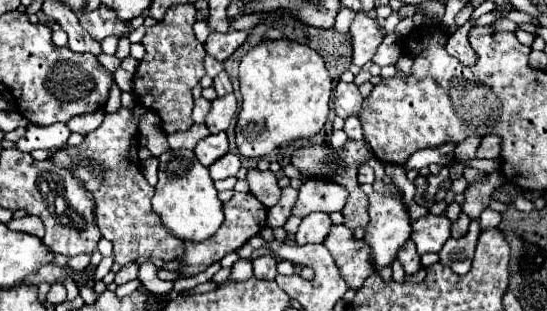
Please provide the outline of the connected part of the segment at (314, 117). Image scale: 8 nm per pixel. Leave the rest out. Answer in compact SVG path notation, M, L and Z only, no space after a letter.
M265 40L253 46L241 58L239 84L241 84L243 102L241 102L241 112L239 112L235 132L237 132L237 150L243 158L265 158L279 146L285 146L299 138L311 138L319 134L327 122L333 80L329 78L323 58L309 46L291 40Z

